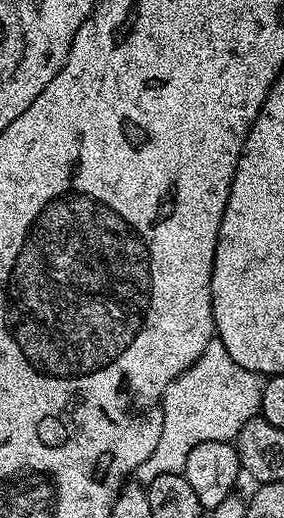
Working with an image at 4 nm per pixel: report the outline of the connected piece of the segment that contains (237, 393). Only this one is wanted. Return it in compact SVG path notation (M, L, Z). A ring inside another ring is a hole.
M211 340L198 360L170 385L164 395L163 429L157 450L133 473L134 479L145 486L162 476L182 473L185 458L193 446L214 440L234 441L241 426L260 415L264 387L260 373L237 365L221 341Z

